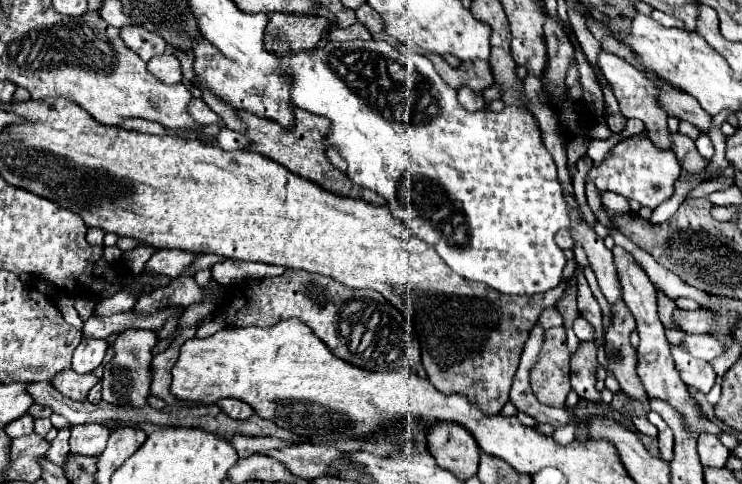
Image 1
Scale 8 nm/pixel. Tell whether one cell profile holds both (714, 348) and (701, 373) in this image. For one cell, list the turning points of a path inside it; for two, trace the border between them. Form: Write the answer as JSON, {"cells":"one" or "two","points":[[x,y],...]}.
{"cells":"two","points":[[681,343],[684,347],[686,347],[687,352],[690,352],[695,358],[703,359],[704,361],[710,362]]}

